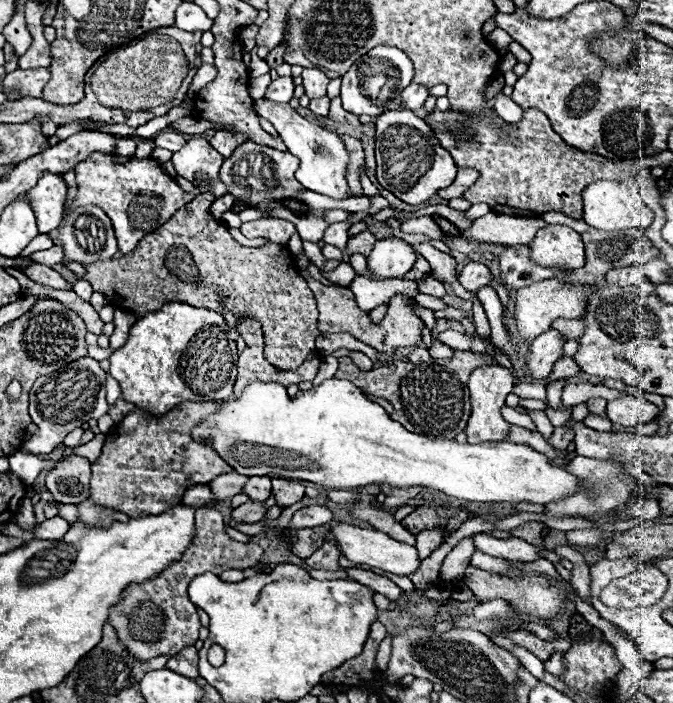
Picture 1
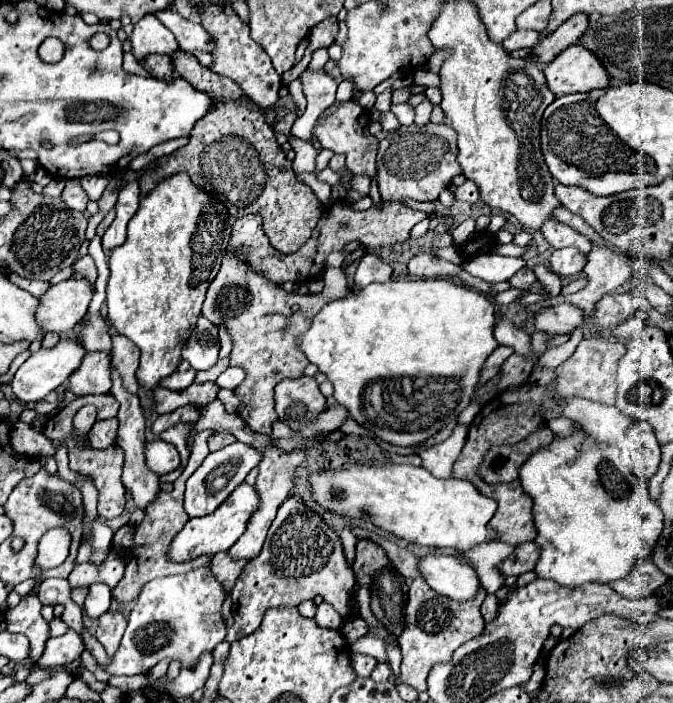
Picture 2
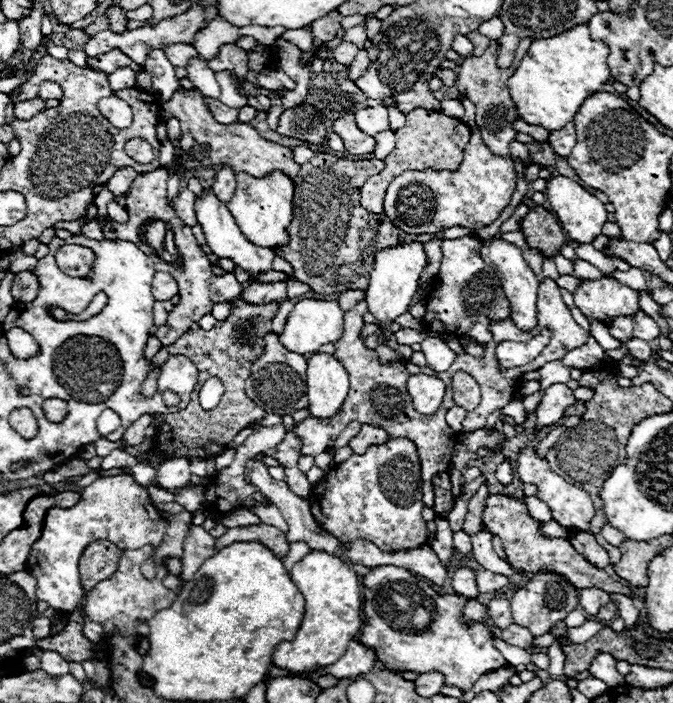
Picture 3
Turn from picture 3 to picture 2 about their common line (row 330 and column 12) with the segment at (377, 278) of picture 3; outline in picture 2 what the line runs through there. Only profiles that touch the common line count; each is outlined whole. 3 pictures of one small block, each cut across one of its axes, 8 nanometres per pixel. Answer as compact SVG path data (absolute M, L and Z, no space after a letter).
M60 338L60 342L54 348L40 348L16 370L14 380L12 380L14 396L22 402L42 400L46 394L50 394L54 388L58 388L62 382L68 380L68 376L80 366L84 354L86 354L84 346L70 338Z

